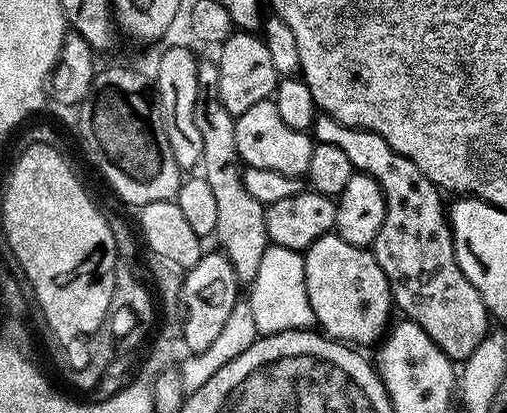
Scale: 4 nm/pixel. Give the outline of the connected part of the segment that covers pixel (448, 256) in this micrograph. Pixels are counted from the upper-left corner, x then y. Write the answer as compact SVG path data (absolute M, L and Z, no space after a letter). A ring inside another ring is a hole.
M321 113L312 123L310 134L316 142L334 144L334 148L342 148L353 171L368 174L382 188L386 200L386 216L370 249L375 254L382 272L386 272L395 309L399 313L401 310L404 313L401 315L407 321L418 324L418 328L422 328L422 332L426 332L426 336L430 336L430 340L434 340L434 344L438 344L438 348L442 348L444 355L451 358L453 363L467 362L474 348L478 348L478 344L482 344L482 340L490 333L490 315L482 296L474 288L474 284L466 280L462 268L458 268L456 263L452 227L448 225L446 202L444 206L443 200L440 199L441 191L420 171L414 160L394 152L394 148L390 148L390 144L386 144L380 134L361 130L358 126L347 126L326 113Z

